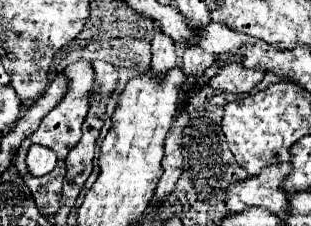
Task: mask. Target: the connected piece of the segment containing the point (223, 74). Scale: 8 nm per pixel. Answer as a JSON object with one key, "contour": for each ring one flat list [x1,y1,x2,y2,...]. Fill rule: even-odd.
{"contour":[[234,62,234,64,226,64,216,76,212,76,208,80,208,84,216,90,244,94,244,92,250,92,262,78,264,78,264,72,242,70,242,66,238,66,238,62]]}

